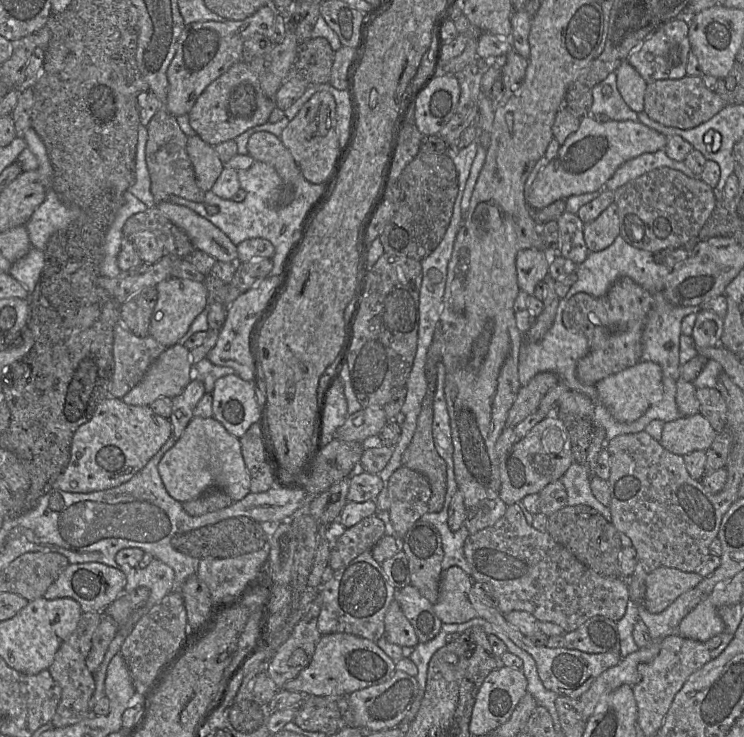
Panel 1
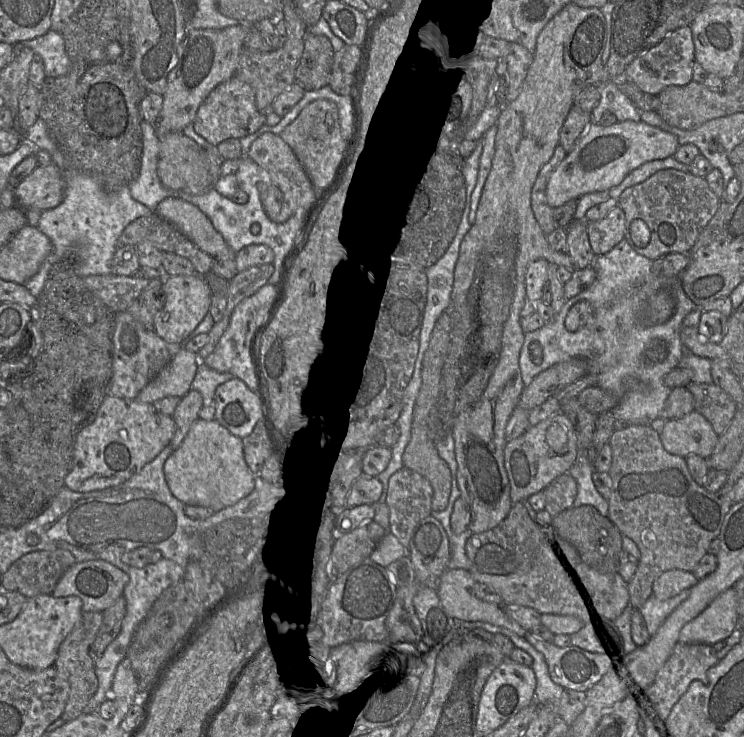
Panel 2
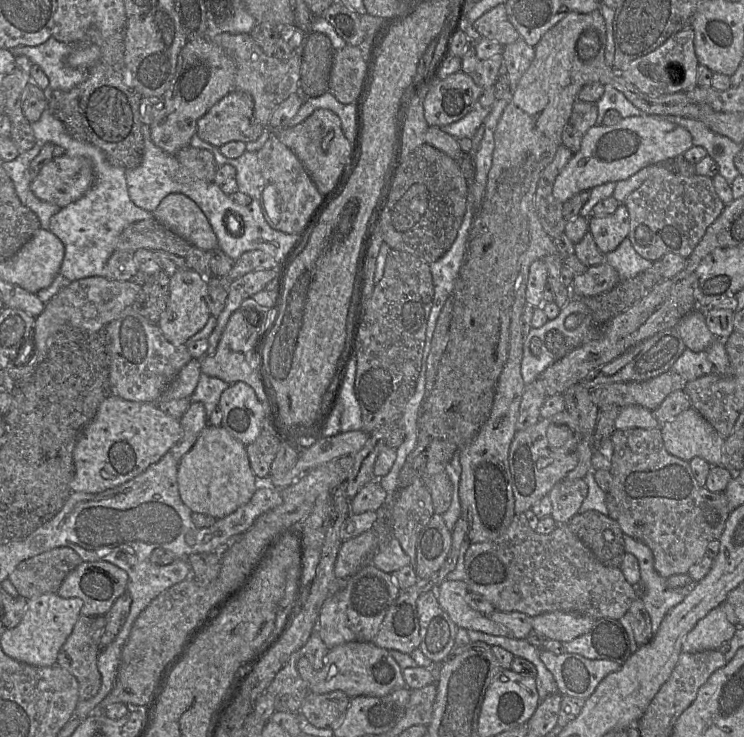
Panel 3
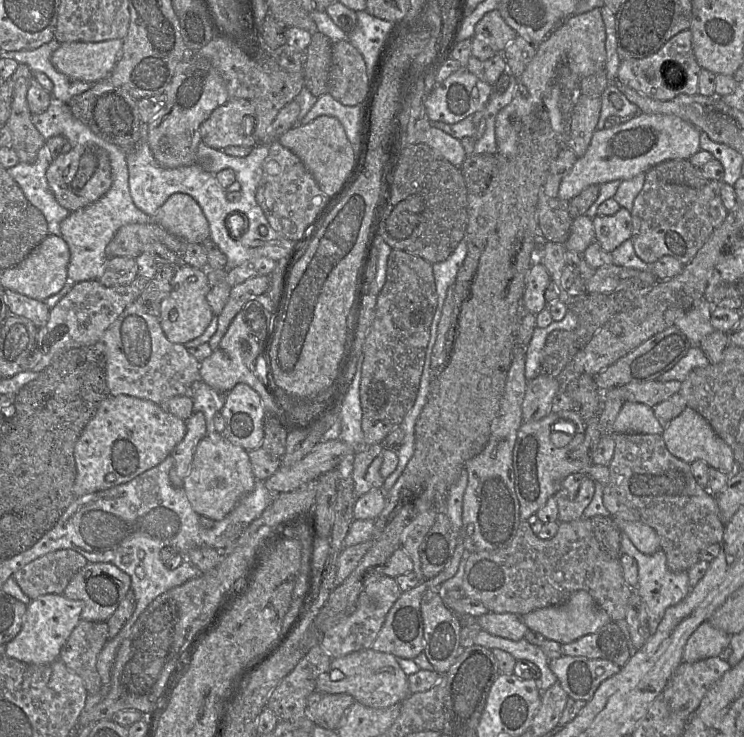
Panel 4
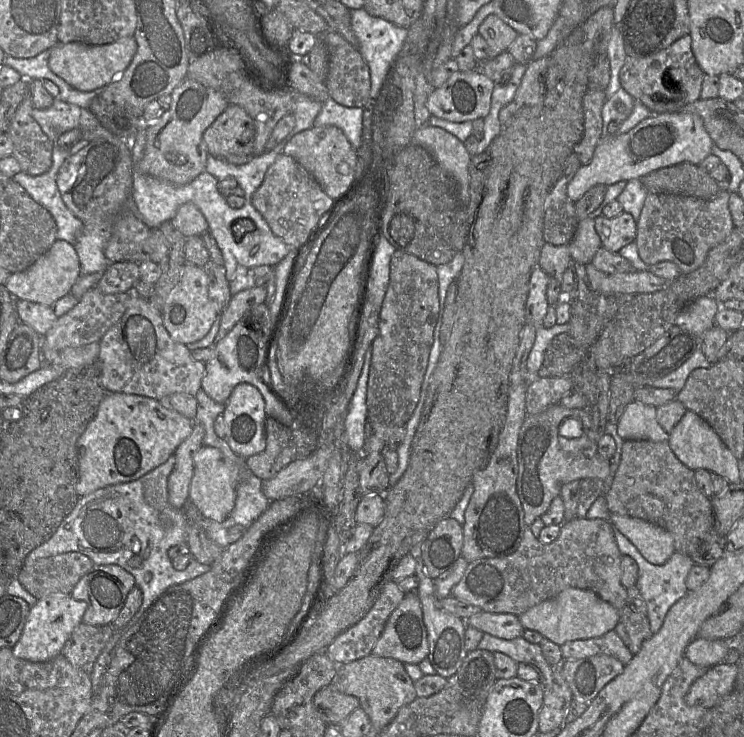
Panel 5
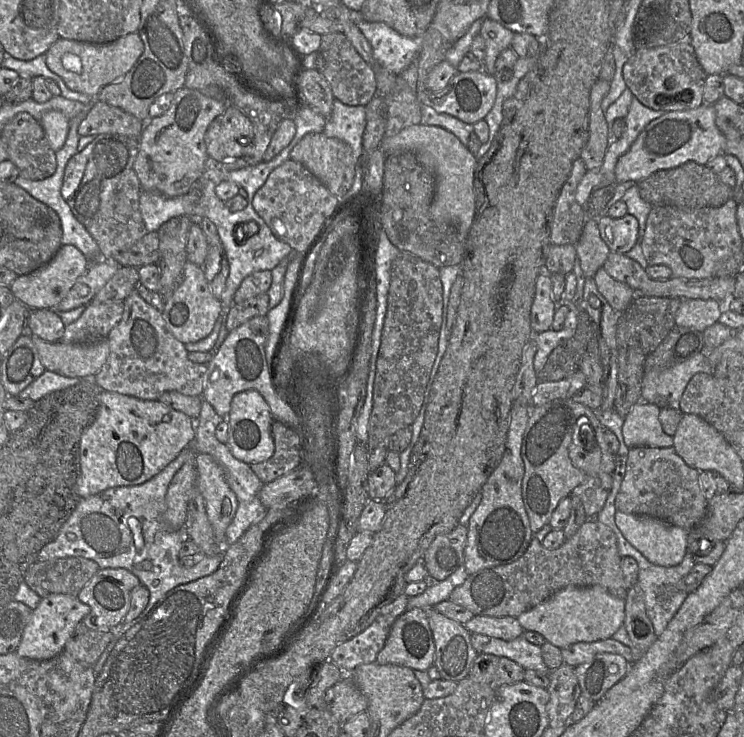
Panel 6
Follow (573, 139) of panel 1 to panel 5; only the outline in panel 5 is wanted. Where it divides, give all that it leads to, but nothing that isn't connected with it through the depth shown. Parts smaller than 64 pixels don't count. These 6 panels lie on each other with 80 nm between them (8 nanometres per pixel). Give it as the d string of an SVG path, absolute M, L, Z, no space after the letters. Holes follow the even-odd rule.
M685 112L654 114L620 135L604 135L598 142L592 160L582 165L567 186L567 195L575 203L591 187L619 181L640 179L651 171L690 162L699 165L712 152L714 145L700 116Z

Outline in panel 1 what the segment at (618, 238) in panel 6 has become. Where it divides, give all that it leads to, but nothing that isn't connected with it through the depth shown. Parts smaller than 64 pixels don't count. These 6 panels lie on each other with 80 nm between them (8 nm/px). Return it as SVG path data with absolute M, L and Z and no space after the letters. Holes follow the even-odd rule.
M613 202L596 219L585 223L583 233L589 252L599 252L609 247L620 235L618 206Z

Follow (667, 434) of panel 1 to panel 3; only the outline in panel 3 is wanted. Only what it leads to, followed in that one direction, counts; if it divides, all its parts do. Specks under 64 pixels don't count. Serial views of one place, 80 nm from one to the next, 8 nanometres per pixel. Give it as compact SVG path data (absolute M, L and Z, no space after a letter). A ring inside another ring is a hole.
M693 407L662 424L660 429L670 454L688 462L700 457L711 466L727 466L725 439Z

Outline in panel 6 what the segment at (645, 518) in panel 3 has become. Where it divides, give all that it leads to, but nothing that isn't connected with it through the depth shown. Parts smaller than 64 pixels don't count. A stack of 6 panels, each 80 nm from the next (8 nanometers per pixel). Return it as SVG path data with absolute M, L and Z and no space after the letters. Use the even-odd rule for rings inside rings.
M630 447L625 476L615 499L616 509L654 517L690 531L707 513L708 500L700 487L699 472L683 460L674 447Z

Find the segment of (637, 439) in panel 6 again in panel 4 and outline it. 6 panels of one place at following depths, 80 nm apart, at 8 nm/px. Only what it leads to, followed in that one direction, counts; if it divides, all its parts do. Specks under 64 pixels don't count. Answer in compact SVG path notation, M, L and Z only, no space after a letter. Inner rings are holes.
M625 402L614 423L615 434L663 434L664 426L658 421L654 409L639 402Z

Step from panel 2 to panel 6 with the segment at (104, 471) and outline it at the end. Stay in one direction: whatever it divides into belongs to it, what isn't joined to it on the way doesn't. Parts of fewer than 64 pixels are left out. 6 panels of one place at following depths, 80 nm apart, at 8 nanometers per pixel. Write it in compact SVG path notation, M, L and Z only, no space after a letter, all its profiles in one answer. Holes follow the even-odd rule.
M101 391L94 421L83 432L80 441L80 477L77 494L88 498L108 488L142 484L172 462L195 439L195 421L159 400L144 400L117 392Z

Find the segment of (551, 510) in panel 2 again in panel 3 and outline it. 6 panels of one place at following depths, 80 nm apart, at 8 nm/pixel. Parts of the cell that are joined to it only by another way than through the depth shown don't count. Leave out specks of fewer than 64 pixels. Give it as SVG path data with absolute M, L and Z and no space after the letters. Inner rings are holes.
M565 478L558 482L548 494L552 502L551 517L558 524L567 524L573 516L579 513L587 494L588 485L584 479Z

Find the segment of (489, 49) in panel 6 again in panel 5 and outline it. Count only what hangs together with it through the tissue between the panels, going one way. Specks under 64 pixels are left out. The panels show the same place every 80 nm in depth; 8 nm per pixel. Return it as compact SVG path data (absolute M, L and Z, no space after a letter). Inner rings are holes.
M495 14L485 18L479 26L478 34L484 38L488 45L489 59L493 59L507 51L518 35L512 27Z

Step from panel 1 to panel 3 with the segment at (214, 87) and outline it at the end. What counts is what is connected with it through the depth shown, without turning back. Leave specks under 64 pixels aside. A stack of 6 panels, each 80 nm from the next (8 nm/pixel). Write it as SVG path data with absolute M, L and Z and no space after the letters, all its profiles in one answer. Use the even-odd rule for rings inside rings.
M235 89L197 121L197 135L218 148L231 141L255 141L264 128L255 118L251 95Z

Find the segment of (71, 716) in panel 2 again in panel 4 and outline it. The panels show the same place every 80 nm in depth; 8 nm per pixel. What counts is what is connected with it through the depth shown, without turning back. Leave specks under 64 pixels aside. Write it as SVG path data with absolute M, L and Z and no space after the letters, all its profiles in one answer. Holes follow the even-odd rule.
M80 619L61 648L59 659L69 670L81 677L87 694L96 694L100 690L101 678L96 662L107 641L107 622Z

